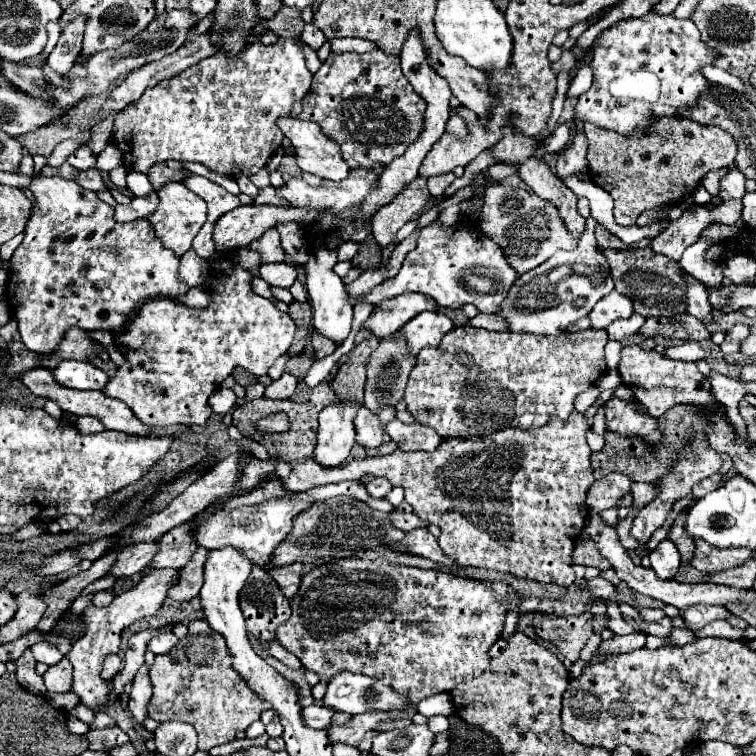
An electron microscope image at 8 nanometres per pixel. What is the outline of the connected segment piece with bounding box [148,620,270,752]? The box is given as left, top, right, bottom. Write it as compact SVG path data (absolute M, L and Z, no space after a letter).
M206 620L190 622L188 634L166 656L156 656L150 678L154 694L148 704L148 716L158 722L182 720L192 724L198 732L198 750L208 752L214 746L232 742L236 732L244 732L264 710L270 710L270 704L258 700L248 684L232 670L222 634L214 632Z

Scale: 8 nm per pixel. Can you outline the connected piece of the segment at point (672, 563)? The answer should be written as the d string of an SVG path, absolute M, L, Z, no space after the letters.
M670 540L660 542L660 546L650 552L650 562L652 562L652 568L658 578L662 578L662 580L674 578L674 574L680 568L680 554L678 554L674 542L670 542Z

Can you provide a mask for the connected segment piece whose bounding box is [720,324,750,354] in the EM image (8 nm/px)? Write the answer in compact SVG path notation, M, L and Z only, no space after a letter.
M736 324L736 326L732 326L728 332L726 332L726 340L722 342L722 346L720 346L720 350L724 352L724 354L732 354L732 352L738 352L738 348L740 348L740 344L742 344L742 340L744 340L744 336L748 334L748 326L744 326L744 324Z

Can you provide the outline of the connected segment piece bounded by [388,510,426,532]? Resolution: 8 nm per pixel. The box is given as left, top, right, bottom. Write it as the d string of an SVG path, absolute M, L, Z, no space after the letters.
M398 510L390 512L388 518L390 518L390 522L392 522L394 528L404 530L404 532L410 532L412 528L418 528L418 526L424 526L424 524L426 524L426 522L422 522L416 514L400 514Z

